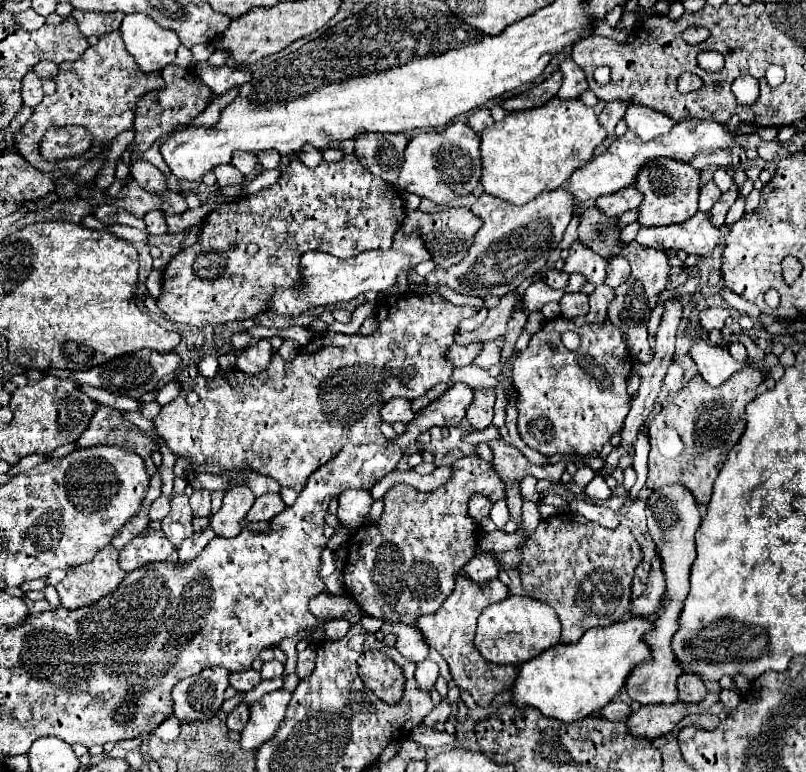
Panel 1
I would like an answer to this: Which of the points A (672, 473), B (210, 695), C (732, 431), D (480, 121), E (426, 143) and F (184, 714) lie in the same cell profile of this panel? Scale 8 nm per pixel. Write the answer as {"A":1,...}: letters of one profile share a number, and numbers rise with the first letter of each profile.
{"A":1,"B":2,"C":1,"D":3,"E":4,"F":2}

